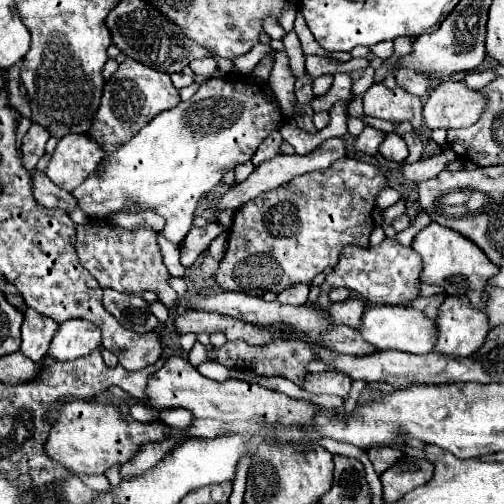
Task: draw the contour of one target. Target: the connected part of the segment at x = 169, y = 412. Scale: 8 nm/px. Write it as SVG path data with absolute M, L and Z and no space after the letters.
M182 408L167 409L160 412L159 419L171 427L186 430L191 425L193 415L190 411Z

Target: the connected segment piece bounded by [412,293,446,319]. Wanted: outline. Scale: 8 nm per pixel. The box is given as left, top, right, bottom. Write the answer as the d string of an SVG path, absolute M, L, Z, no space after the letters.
M442 293L430 295L430 297L418 297L418 299L412 303L412 307L418 309L418 311L424 311L430 319L436 319L436 317L438 317L438 309L440 309L444 297L446 297L446 295L442 295Z

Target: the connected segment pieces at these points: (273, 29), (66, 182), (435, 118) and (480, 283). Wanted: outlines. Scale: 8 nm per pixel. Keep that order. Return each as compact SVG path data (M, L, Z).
M264 17L264 21L262 21L262 25L264 25L264 31L272 37L272 39L284 39L284 29L280 27L280 23L274 19L274 17Z
M88 135L62 137L52 159L46 167L46 175L64 191L74 191L86 177L90 177L104 157L104 151Z
M442 81L430 93L422 115L430 129L456 129L474 125L484 109L486 99L480 91L466 87L462 81Z
M430 223L414 237L412 247L422 257L424 263L424 271L420 277L422 283L440 285L446 289L446 295L466 295L474 307L482 307L480 293L484 291L486 281L492 275L496 275L498 267L484 255L484 251L474 241L456 233L454 229L442 227L438 223Z

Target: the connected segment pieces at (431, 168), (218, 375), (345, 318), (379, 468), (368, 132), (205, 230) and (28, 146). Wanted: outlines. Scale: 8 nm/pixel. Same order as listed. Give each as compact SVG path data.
M448 149L446 153L440 153L436 157L430 157L430 159L420 159L412 165L404 165L402 167L402 173L408 181L414 181L414 183L420 183L420 181L426 181L426 179L432 179L436 177L440 171L446 169L446 163L448 161L454 161L458 159L456 153L452 149Z
M204 361L198 365L198 371L204 375L204 377L210 377L214 381L224 381L224 379L230 379L228 377L228 367L220 365L220 363L212 363L212 361Z
M352 297L352 299L340 301L340 303L330 303L326 313L332 317L334 325L348 325L352 329L360 329L364 307L366 307L364 301Z
M370 447L368 449L368 457L374 465L374 471L378 475L382 475L386 469L390 469L400 457L402 457L402 451L398 447Z
M364 125L364 131L360 133L360 137L356 139L356 149L366 153L366 155L372 155L378 151L378 145L386 139L386 133L384 131L378 131L370 125Z
M208 223L208 225L202 227L202 229L192 227L192 229L188 231L186 239L184 239L182 245L180 245L180 263L182 263L184 267L194 265L196 259L208 249L210 241L212 241L214 237L218 237L222 231L224 231L224 227L222 227L220 223Z
M32 123L32 127L28 129L28 133L22 141L22 151L24 151L24 157L22 157L24 163L22 165L28 171L32 171L36 167L38 159L44 155L44 145L48 139L50 139L50 133L44 127L40 127L38 123Z

